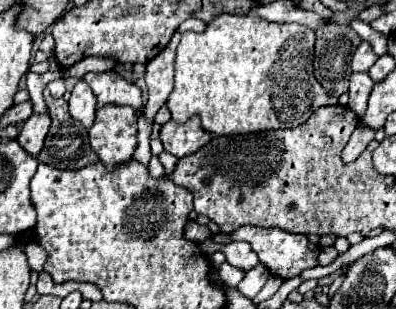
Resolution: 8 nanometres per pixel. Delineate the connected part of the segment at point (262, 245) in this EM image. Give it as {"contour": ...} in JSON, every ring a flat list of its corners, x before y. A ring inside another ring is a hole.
{"contour":[[241,227,231,235,233,241,247,241,251,243,253,251,259,255,259,261,273,273,277,273,281,279,291,279,301,275,305,269,317,267,317,255,319,249,313,245,305,235,291,235,281,229,261,229,261,227]]}

